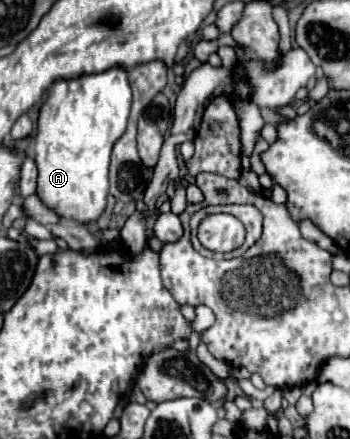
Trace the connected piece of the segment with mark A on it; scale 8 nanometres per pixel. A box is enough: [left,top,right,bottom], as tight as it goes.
[34,68,132,224]

